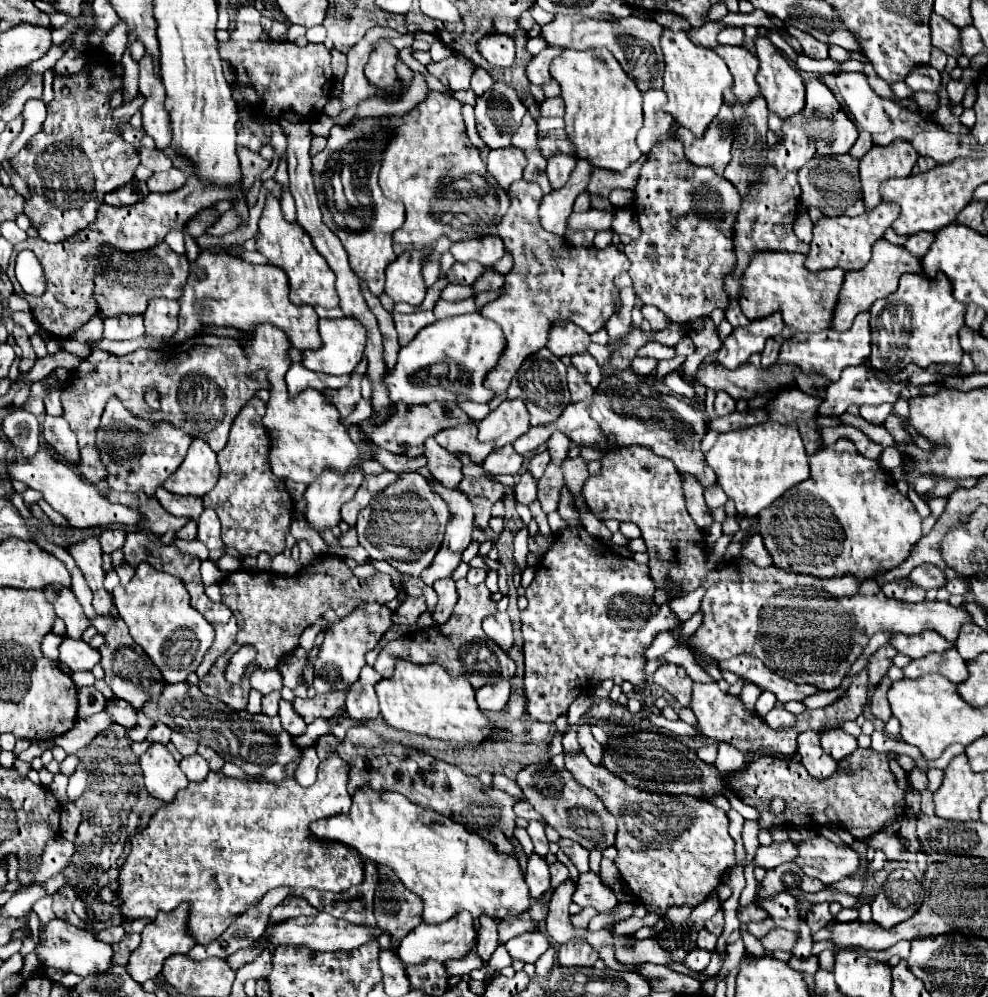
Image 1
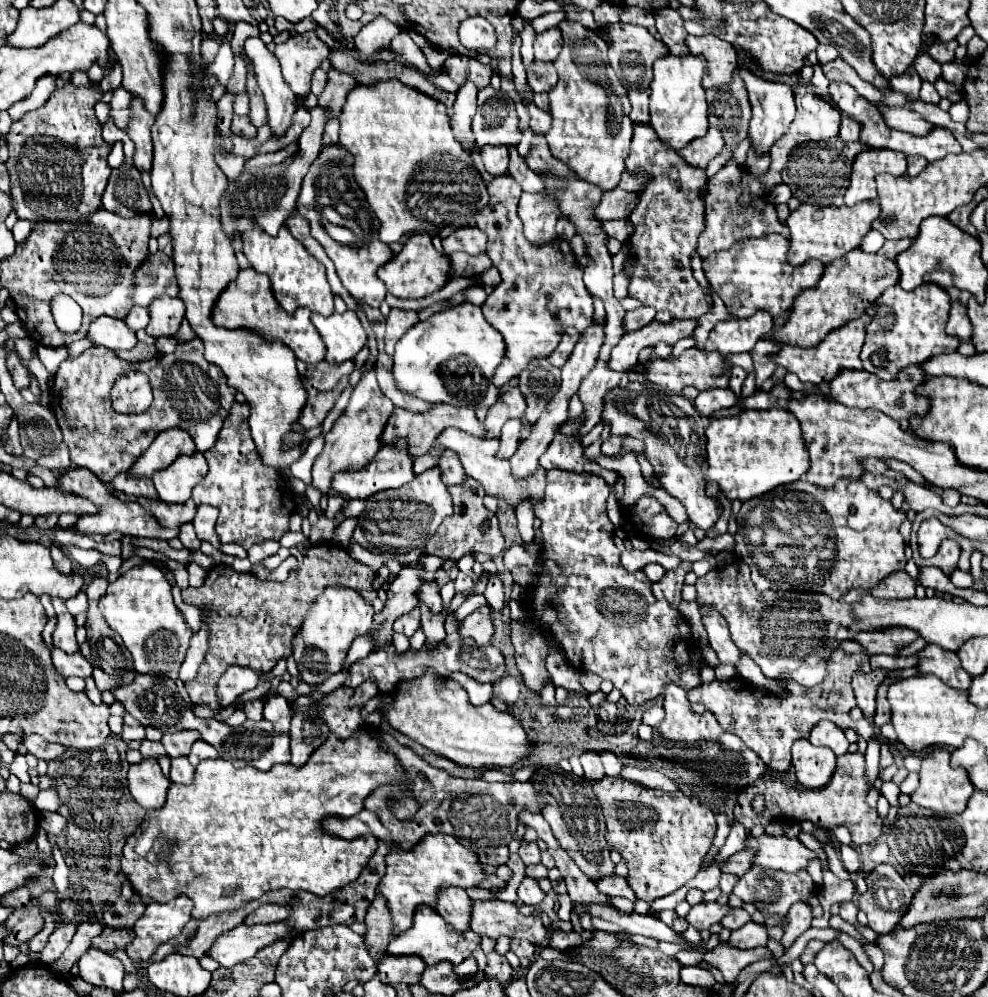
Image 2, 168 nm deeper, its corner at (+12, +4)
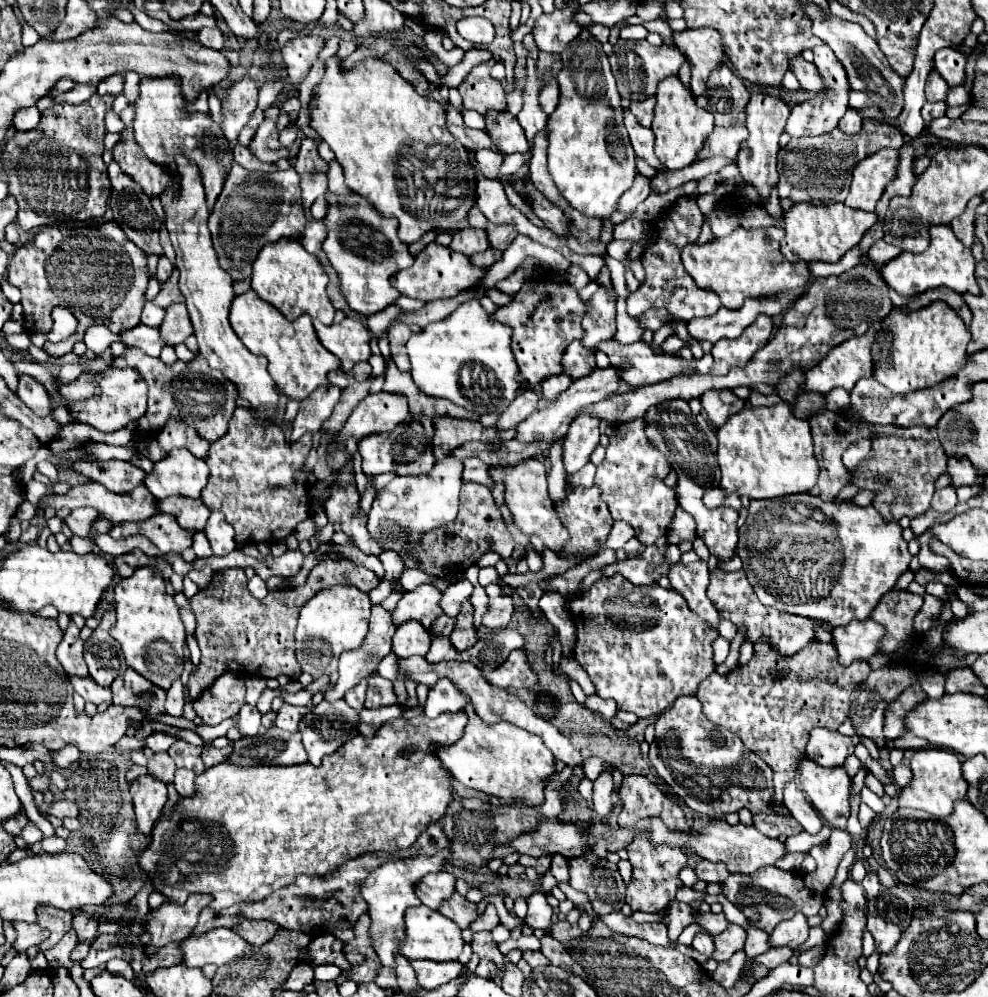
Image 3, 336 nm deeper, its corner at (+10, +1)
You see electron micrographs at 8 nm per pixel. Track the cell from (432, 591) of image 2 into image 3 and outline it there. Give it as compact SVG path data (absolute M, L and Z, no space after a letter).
M422 584L412 592L404 592L402 600L392 612L392 618L396 624L402 624L406 620L418 620L426 628L430 628L432 622L438 616L442 616L440 600L442 600L442 592L436 586Z

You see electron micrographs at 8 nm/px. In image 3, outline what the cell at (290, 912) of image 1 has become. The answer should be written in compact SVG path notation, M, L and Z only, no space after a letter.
M252 920L252 922L242 922L232 930L236 930L244 940L252 942L252 946L262 946L276 934L278 928L280 926L276 926L276 922L272 920Z

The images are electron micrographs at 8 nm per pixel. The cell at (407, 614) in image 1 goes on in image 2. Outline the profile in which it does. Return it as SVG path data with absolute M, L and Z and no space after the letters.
M412 609L410 613L402 615L402 617L394 623L394 629L402 631L408 639L418 631L418 627L420 627L420 609Z

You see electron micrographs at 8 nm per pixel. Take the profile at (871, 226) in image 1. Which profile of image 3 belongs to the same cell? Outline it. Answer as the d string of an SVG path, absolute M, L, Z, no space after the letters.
M794 204L786 216L784 216L784 230L786 238L780 244L780 250L788 262L838 262L852 246L860 244L866 230L870 230L876 224L874 212L854 210L846 204L828 204L828 206L816 206L816 204Z

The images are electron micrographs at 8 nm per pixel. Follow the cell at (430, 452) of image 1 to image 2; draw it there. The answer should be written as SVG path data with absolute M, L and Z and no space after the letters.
M450 449L440 457L440 469L442 469L442 481L446 485L458 485L458 483L466 481L464 467L462 467L458 455Z

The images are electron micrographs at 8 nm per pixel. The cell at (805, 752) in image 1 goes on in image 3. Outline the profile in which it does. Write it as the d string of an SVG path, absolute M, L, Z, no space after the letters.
M808 756L798 760L800 786L812 806L832 828L846 829L850 816L850 778L844 766L824 768Z

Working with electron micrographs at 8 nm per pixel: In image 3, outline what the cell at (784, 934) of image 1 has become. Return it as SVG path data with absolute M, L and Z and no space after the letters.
M730 924L722 934L718 934L714 938L714 944L716 944L714 960L724 962L724 960L732 958L734 952L744 950L744 942L746 942L746 930L738 924Z

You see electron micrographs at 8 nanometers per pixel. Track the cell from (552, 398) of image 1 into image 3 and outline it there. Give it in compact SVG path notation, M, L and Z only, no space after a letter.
M558 374L558 376L548 376L540 382L540 388L542 388L542 394L544 398L548 400L556 400L558 394L562 394L568 386L570 386L570 378L566 374Z

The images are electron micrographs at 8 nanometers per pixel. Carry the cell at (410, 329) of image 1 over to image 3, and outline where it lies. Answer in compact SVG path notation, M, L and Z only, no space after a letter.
M392 322L392 326L388 328L392 360L396 362L396 366L400 370L410 370L410 362L408 362L408 354L406 354L406 342L408 342L410 334L416 330L418 330L416 326L404 324L404 322Z

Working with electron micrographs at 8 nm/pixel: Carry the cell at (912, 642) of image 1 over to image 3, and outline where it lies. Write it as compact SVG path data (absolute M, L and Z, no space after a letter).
M852 620L848 626L838 626L832 630L834 648L838 650L840 664L848 666L854 660L868 660L878 654L884 628L874 620Z

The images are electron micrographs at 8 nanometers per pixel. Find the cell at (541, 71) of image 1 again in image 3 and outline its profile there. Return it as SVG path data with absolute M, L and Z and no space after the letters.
M566 4L562 10L556 8L552 14L542 14L536 20L532 34L536 38L538 50L560 54L580 34L580 26L572 20L574 12L576 6Z

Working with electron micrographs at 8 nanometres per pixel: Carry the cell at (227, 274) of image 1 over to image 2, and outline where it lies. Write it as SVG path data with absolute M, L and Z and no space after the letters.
M254 269L240 271L238 279L230 283L226 291L222 291L212 317L218 325L226 329L248 329L266 341L282 341L294 351L296 359L304 361L306 365L316 365L326 355L326 345L322 343L318 331L314 331L314 325L310 323L310 309L298 309L294 315L282 311L282 307L278 307L278 301L272 295L268 275L256 273Z

